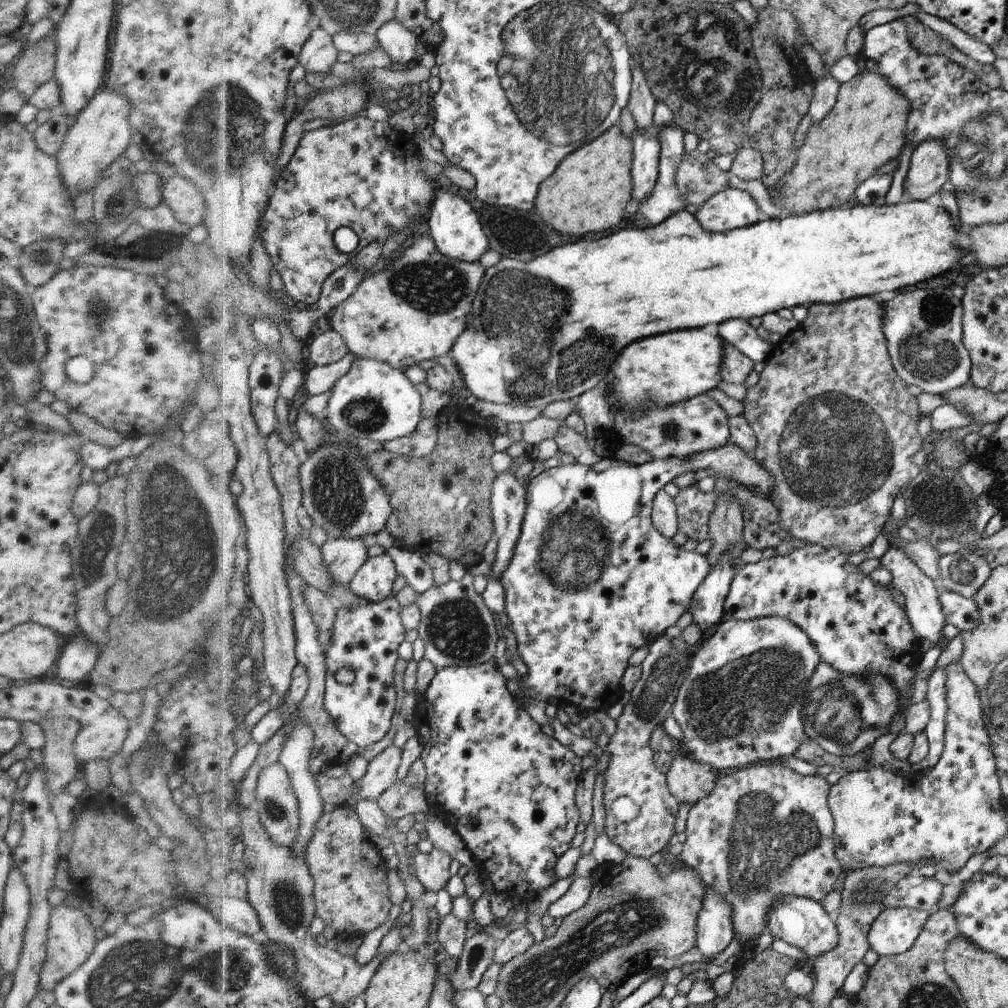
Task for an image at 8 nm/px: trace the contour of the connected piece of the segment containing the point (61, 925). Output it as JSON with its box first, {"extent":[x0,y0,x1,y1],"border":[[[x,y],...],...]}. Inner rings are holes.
{"extent":[39,904,97,993],"border":[[[62,904],[51,910],[47,930],[46,956],[39,980],[42,993],[52,991],[53,987],[88,960],[97,943],[95,932],[96,929],[92,926],[90,918],[81,908],[76,909]]]}

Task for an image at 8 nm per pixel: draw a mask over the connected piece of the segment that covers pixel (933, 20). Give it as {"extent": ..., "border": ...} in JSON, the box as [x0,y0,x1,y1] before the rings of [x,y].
{"extent":[914,10,997,65],"border":[[[922,10],[914,14],[914,18],[918,22],[922,22],[924,26],[941,34],[946,40],[952,43],[952,46],[955,46],[972,60],[983,65],[992,65],[996,60],[997,56],[989,46],[986,46],[986,44],[980,42],[977,38],[962,32],[962,30],[956,28],[956,26],[950,24],[947,20],[930,15]]]}

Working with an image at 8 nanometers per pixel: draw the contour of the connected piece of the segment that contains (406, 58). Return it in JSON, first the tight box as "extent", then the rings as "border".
{"extent":[377,19,422,67],"border":[[[395,19],[386,23],[377,36],[381,46],[399,67],[409,67],[417,63],[418,44],[422,40],[408,26]]]}

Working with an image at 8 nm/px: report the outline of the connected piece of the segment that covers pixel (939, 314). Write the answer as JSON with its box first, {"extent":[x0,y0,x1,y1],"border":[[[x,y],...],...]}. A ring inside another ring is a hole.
{"extent":[885,287,972,396],"border":[[[935,287],[897,293],[885,305],[886,340],[890,340],[890,356],[894,356],[894,368],[907,385],[920,386],[923,392],[938,396],[948,395],[954,388],[970,380],[972,356],[964,344],[965,308],[951,288]]]}

